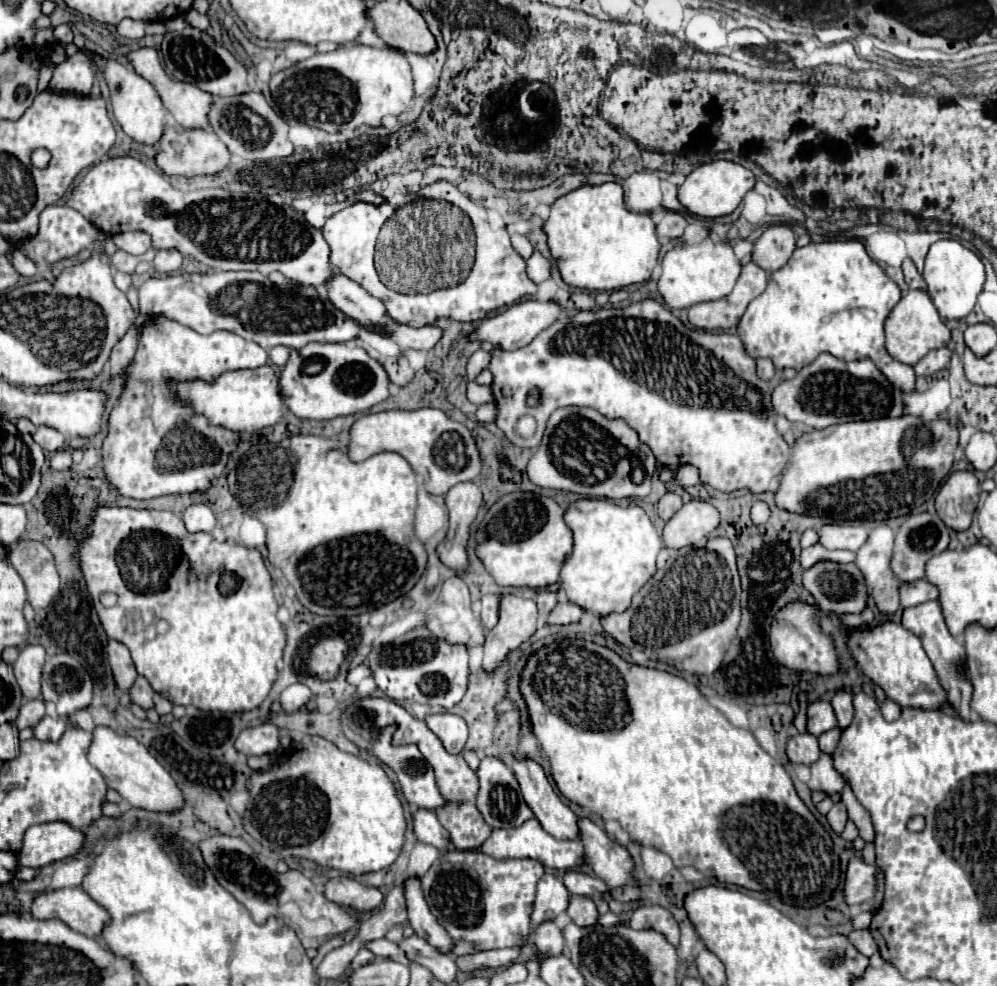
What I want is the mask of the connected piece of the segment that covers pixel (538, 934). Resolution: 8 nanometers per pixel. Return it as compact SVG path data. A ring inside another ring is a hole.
M547 920L547 922L539 924L539 928L533 930L531 940L537 946L537 950L543 952L545 956L559 956L563 946L565 946L563 934L553 920Z

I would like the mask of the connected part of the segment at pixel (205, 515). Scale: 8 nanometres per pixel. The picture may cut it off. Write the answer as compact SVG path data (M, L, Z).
M191 504L183 514L183 522L189 532L211 532L215 528L215 514L205 504Z

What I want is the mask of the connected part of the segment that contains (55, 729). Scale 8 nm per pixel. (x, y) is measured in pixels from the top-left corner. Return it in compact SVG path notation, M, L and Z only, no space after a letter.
M45 716L35 728L35 738L41 740L41 742L51 742L51 740L59 740L63 736L63 732L67 730L67 724L65 724L65 718L51 718L51 716Z

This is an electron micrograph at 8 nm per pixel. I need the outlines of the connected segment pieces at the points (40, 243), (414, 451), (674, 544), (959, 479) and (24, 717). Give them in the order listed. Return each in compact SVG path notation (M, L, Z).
M47 206L39 218L39 234L21 242L21 252L39 266L51 266L61 258L71 258L81 250L81 238L95 238L97 230L69 206Z
M421 408L415 412L387 410L357 418L349 428L349 458L353 462L363 462L379 452L401 454L411 468L423 476L429 494L445 494L459 482L475 480L481 472L481 456L471 432L435 408Z
M689 500L685 502L671 520L663 526L663 546L679 550L683 546L691 546L701 536L707 536L711 530L719 526L721 518L715 506L701 502L701 500Z
M953 472L935 498L937 516L951 530L967 530L979 502L979 480L971 472Z
M27 700L23 706L21 706L21 712L15 720L15 726L19 730L23 728L33 728L41 718L45 716L45 704L41 700Z

